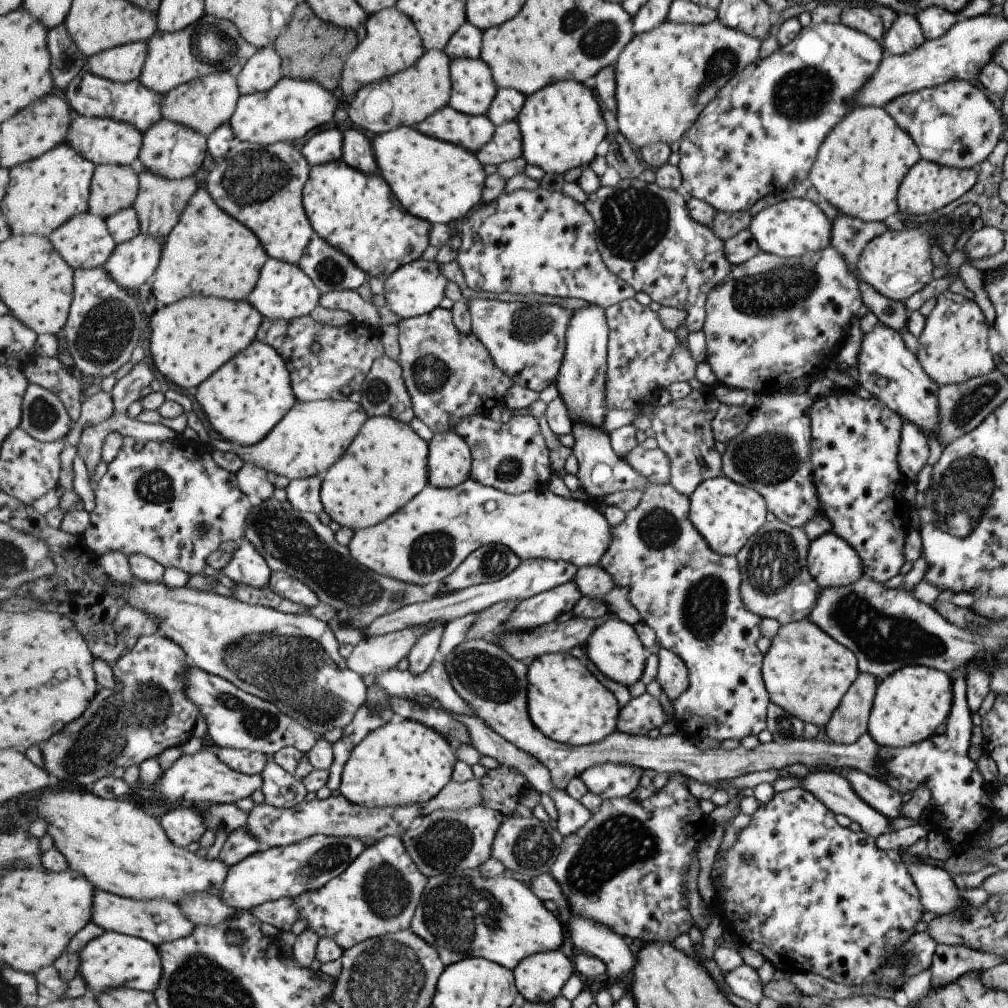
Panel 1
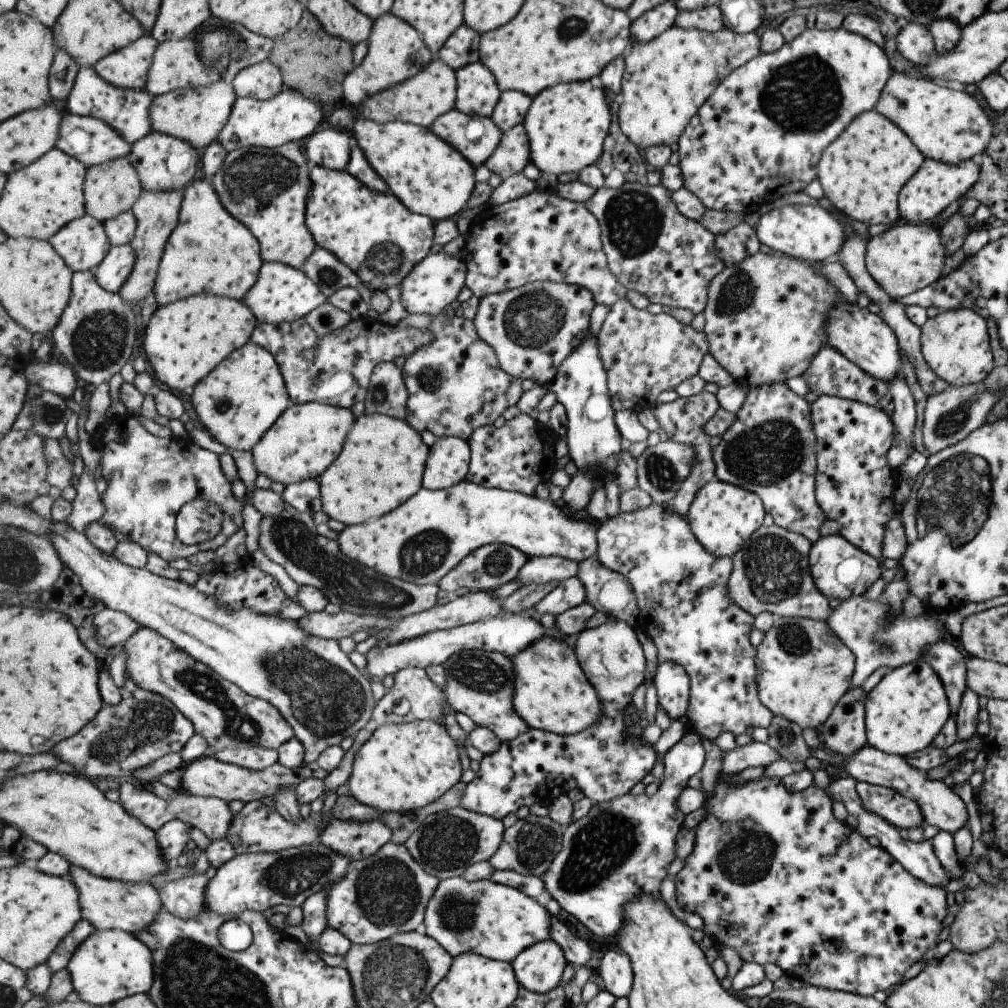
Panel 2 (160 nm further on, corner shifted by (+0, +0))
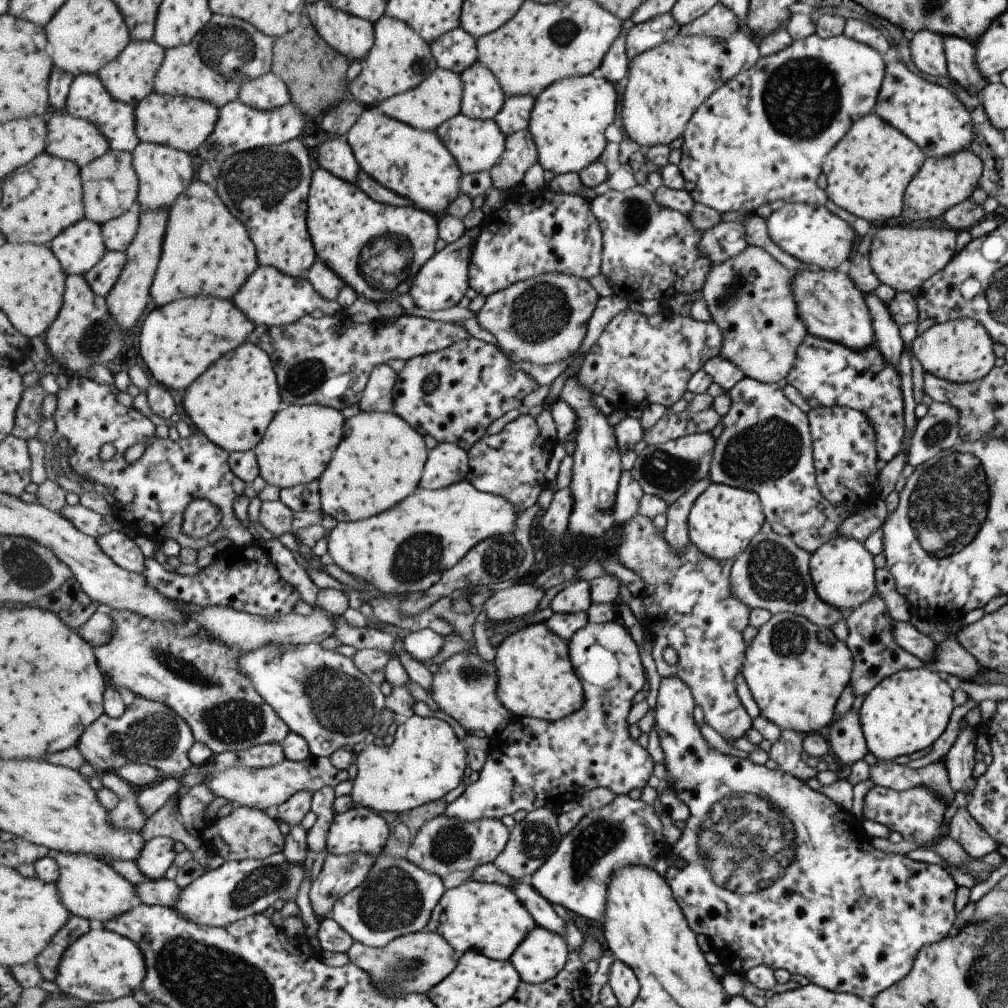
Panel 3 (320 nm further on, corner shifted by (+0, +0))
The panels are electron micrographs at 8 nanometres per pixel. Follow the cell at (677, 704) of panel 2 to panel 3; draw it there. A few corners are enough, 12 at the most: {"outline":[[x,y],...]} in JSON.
{"outline":[[661,678],[665,877],[724,968],[873,997],[949,934],[939,865],[710,748]]}

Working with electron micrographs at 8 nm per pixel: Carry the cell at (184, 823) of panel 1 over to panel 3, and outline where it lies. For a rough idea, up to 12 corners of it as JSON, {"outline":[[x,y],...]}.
{"outline":[[169,837],[150,840],[136,860],[151,881],[165,879],[178,853]]}

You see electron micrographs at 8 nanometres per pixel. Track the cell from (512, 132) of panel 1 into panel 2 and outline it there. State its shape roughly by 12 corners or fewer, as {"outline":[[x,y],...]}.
{"outline":[[523,124],[504,132],[484,165],[505,180],[531,162]]}

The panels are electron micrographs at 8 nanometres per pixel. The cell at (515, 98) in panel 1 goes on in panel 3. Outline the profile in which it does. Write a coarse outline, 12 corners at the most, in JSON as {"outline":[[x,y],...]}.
{"outline":[[506,97],[494,121],[507,137],[530,127],[536,98]]}

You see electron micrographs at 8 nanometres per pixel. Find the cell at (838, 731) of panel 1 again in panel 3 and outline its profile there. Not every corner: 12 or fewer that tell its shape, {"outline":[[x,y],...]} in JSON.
{"outline":[[847,711],[824,731],[839,766],[868,752],[859,714]]}

